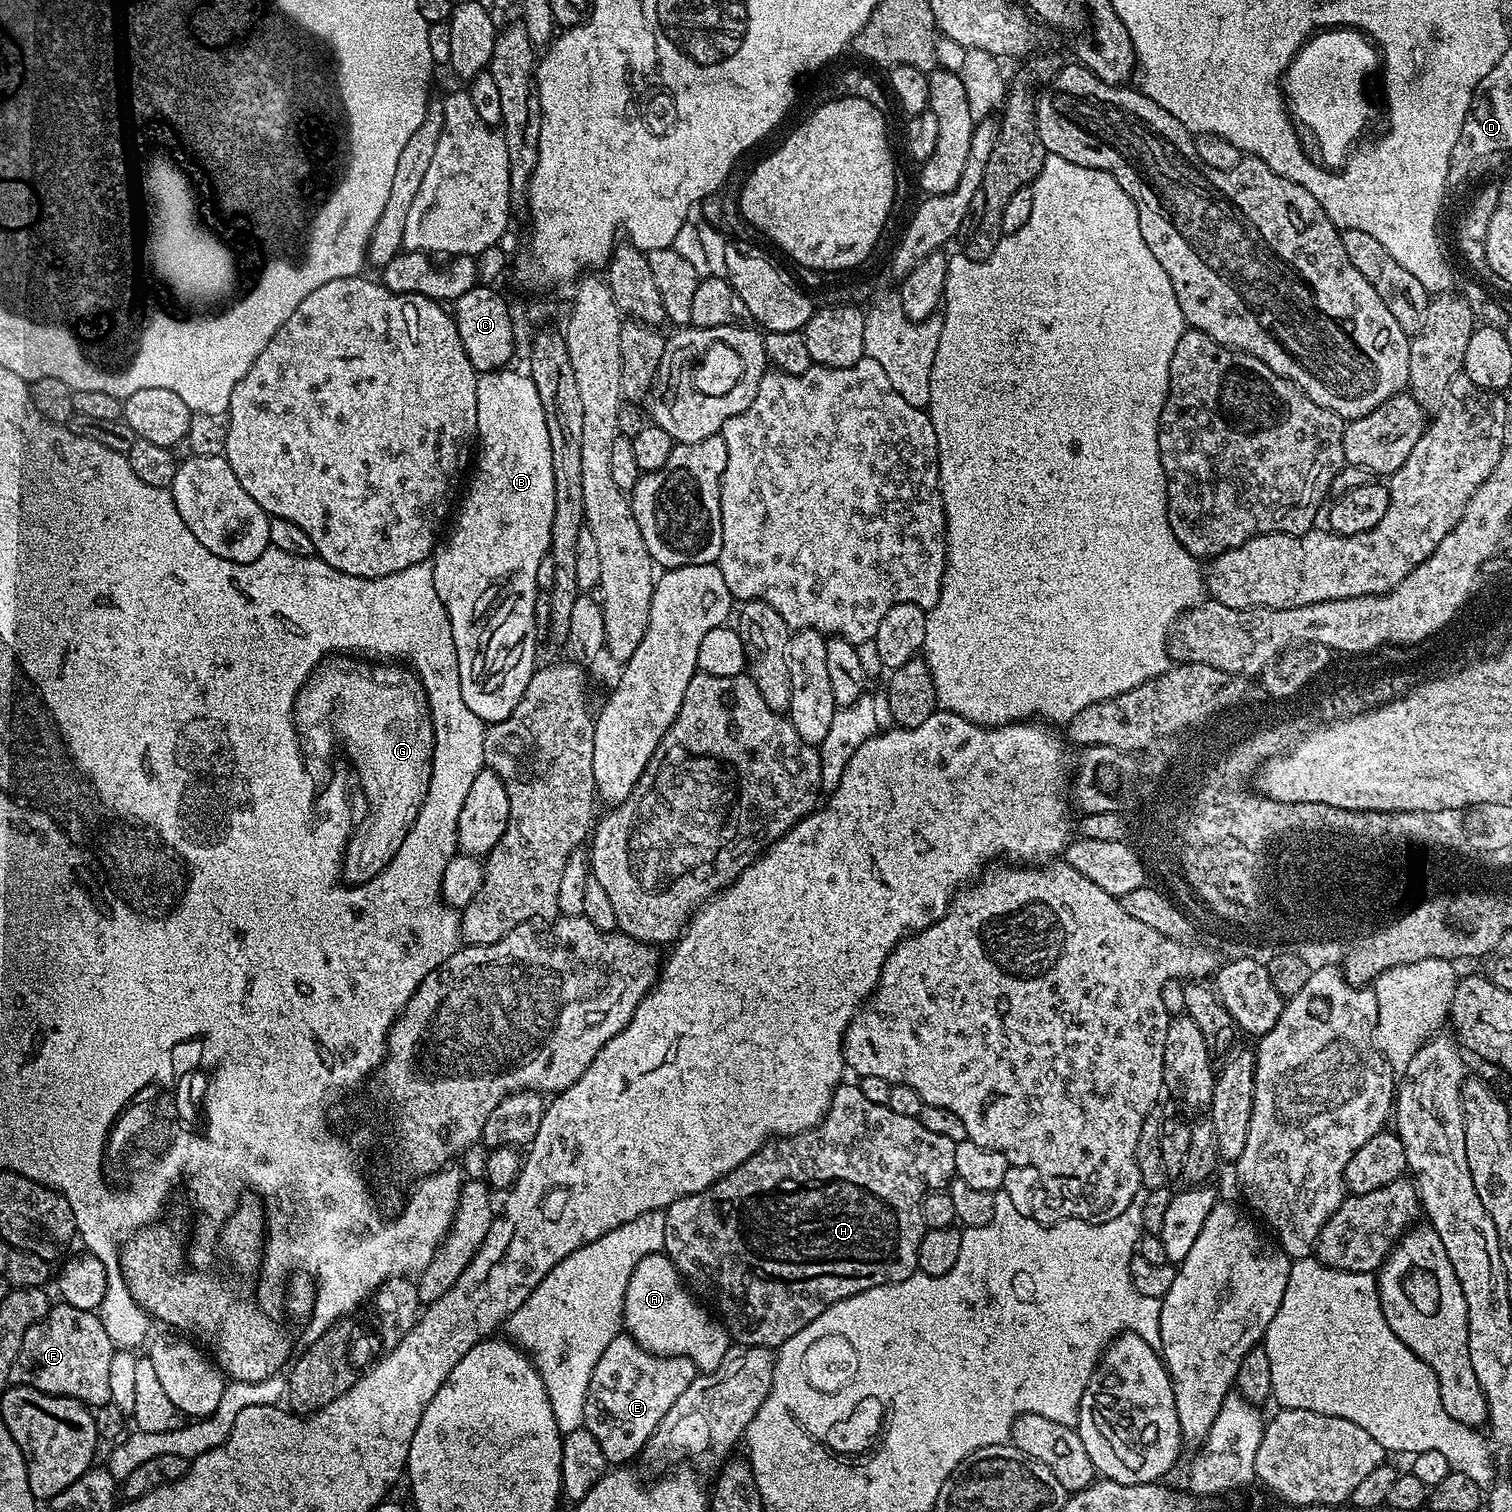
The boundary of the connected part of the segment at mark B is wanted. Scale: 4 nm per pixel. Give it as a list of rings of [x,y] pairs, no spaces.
[[[505,366],[494,372],[481,372],[476,377],[476,393],[478,394],[478,422],[476,435],[480,444],[480,461],[476,464],[473,474],[473,484],[469,486],[464,496],[464,505],[460,508],[460,517],[456,520],[456,529],[448,541],[439,545],[434,559],[431,561],[434,574],[434,590],[438,590],[438,598],[448,611],[454,634],[454,646],[458,650],[458,674],[462,686],[462,698],[478,718],[488,724],[496,724],[505,720],[518,706],[522,694],[526,694],[528,683],[533,672],[538,667],[536,661],[536,638],[538,631],[535,626],[535,604],[538,595],[536,579],[542,574],[540,563],[545,563],[552,546],[552,527],[554,526],[554,462],[550,459],[550,434],[546,431],[546,413],[542,411],[542,398],[538,398],[538,386],[534,386],[531,376],[523,371],[511,372],[511,367]]]

